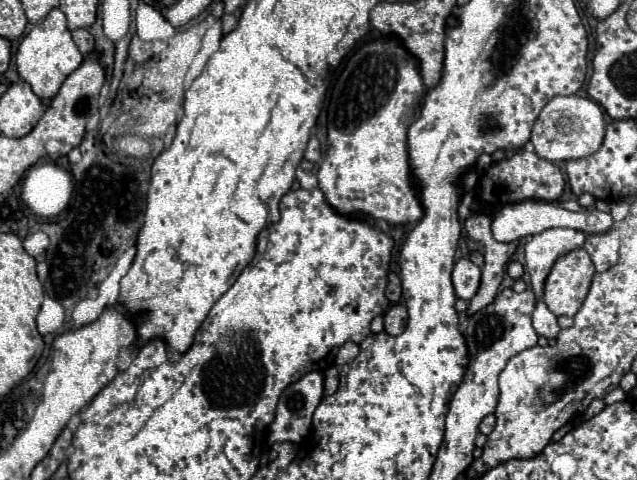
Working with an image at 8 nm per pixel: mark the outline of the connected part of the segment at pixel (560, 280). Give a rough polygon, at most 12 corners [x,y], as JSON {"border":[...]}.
{"border":[[584,249],[562,255],[544,283],[554,315],[574,317],[594,277]]}

